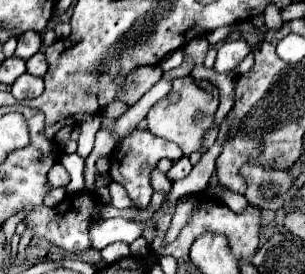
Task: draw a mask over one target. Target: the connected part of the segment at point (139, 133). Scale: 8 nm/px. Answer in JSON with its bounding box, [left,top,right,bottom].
[110,130,182,210]

